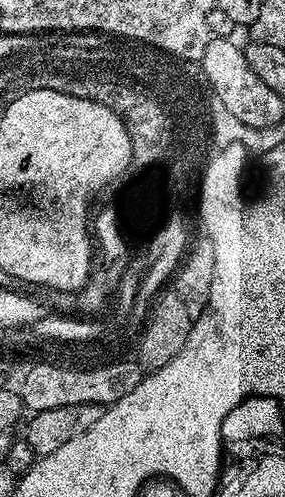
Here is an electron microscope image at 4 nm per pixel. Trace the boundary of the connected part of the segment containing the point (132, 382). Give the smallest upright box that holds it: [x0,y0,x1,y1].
[19,360,143,413]

